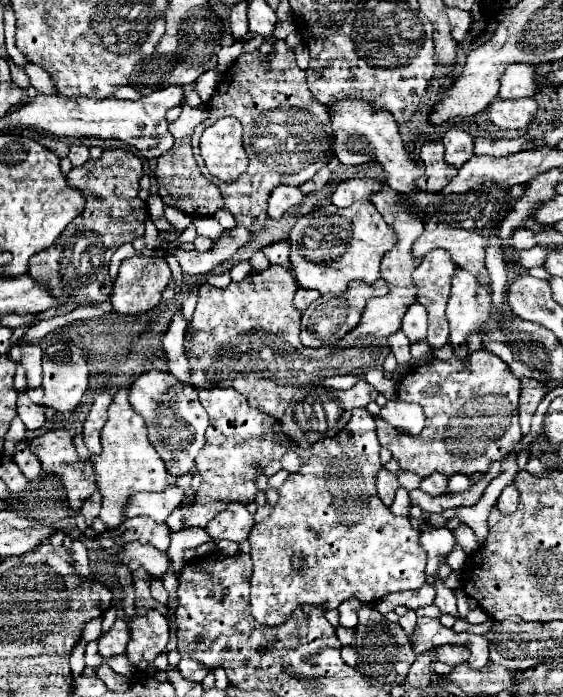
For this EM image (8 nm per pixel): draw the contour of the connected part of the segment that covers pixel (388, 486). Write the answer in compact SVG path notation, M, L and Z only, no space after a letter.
M382 468L376 476L376 490L378 490L378 498L390 506L392 500L394 500L394 494L398 490L398 480L396 480L396 474L388 472L386 468Z

